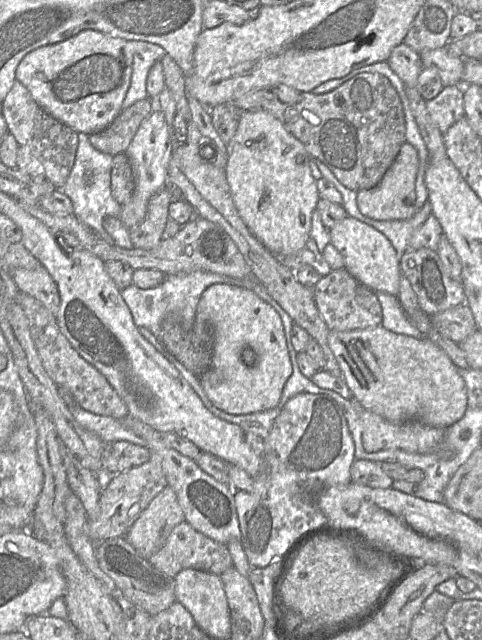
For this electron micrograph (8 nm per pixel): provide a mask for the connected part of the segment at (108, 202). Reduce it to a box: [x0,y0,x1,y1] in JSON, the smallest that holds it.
[62,133,121,244]

